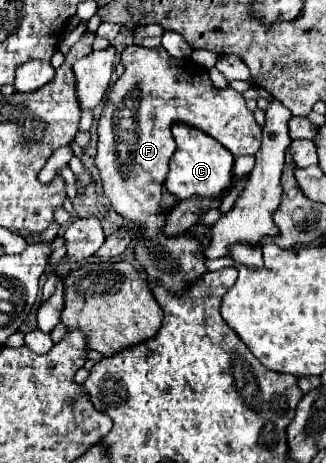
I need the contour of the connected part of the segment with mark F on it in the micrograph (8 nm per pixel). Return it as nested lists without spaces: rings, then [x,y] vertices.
[[[137,45],[127,47],[123,51],[121,59],[125,65],[125,73],[107,91],[103,113],[99,117],[99,127],[97,127],[99,139],[97,139],[95,165],[99,169],[99,175],[103,181],[105,197],[109,199],[113,209],[133,225],[135,237],[143,237],[143,239],[135,239],[133,253],[135,253],[135,259],[139,261],[139,265],[145,269],[147,281],[159,283],[165,289],[169,289],[171,293],[179,293],[179,291],[183,293],[183,289],[187,289],[187,285],[193,285],[197,281],[197,277],[203,277],[203,273],[209,273],[209,269],[205,267],[203,245],[199,239],[195,239],[187,233],[173,235],[173,237],[163,233],[167,215],[161,211],[161,189],[163,189],[165,175],[169,171],[169,159],[175,153],[171,125],[181,121],[181,123],[187,123],[191,127],[205,131],[207,135],[217,139],[221,145],[225,145],[233,153],[233,157],[255,155],[259,151],[261,127],[255,123],[253,113],[247,109],[241,93],[237,93],[231,87],[217,89],[211,83],[209,73],[205,69],[197,67],[189,59],[173,61],[165,49],[143,49]]]

